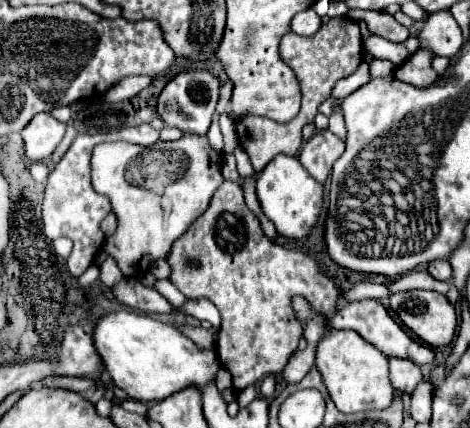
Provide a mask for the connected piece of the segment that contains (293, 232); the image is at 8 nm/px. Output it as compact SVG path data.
M277 154L255 178L257 198L265 216L275 224L277 232L287 238L305 238L317 222L323 204L323 186L307 174L295 156Z

